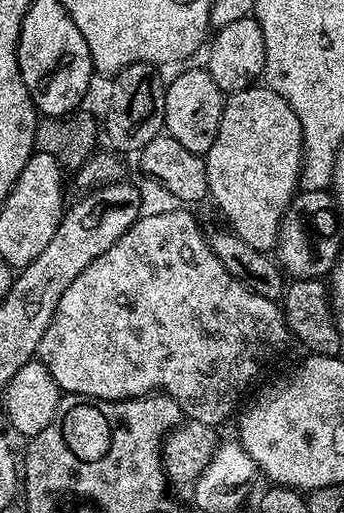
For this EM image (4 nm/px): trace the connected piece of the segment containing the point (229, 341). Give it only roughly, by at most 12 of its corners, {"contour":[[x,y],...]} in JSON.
{"contour":[[186,211],[76,276],[58,389],[218,428],[292,335]]}

